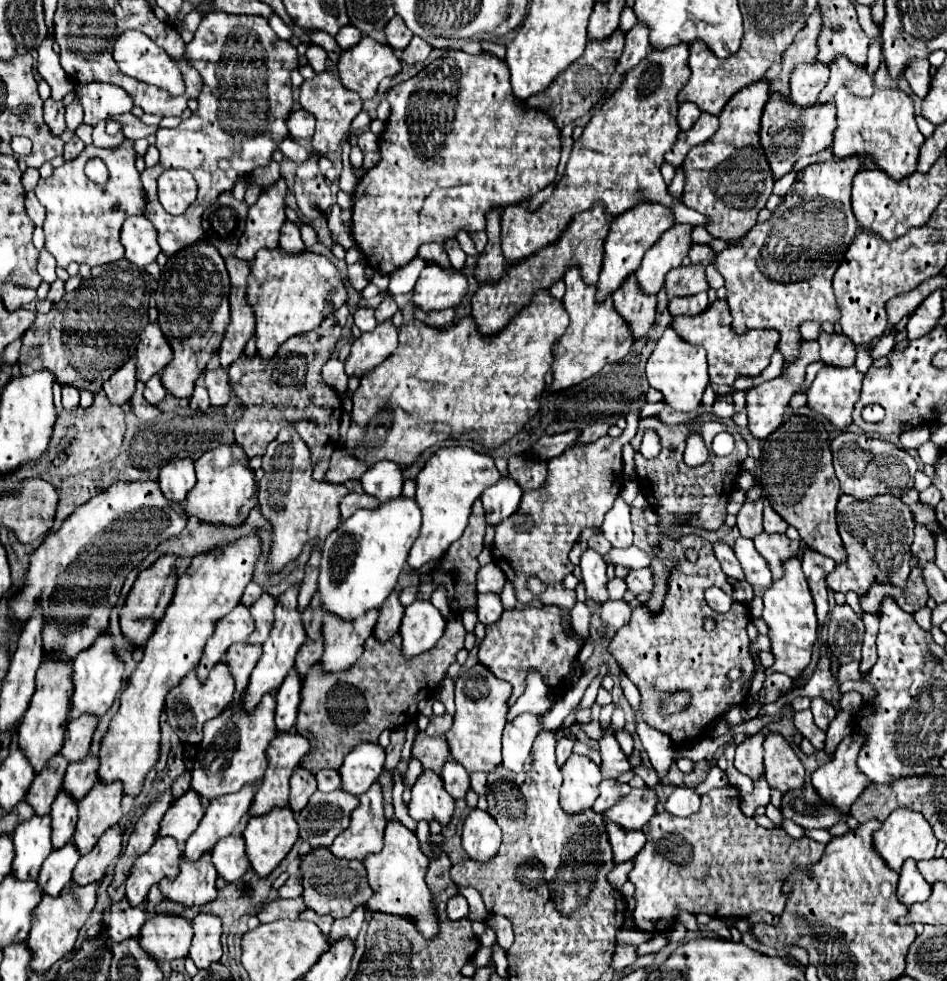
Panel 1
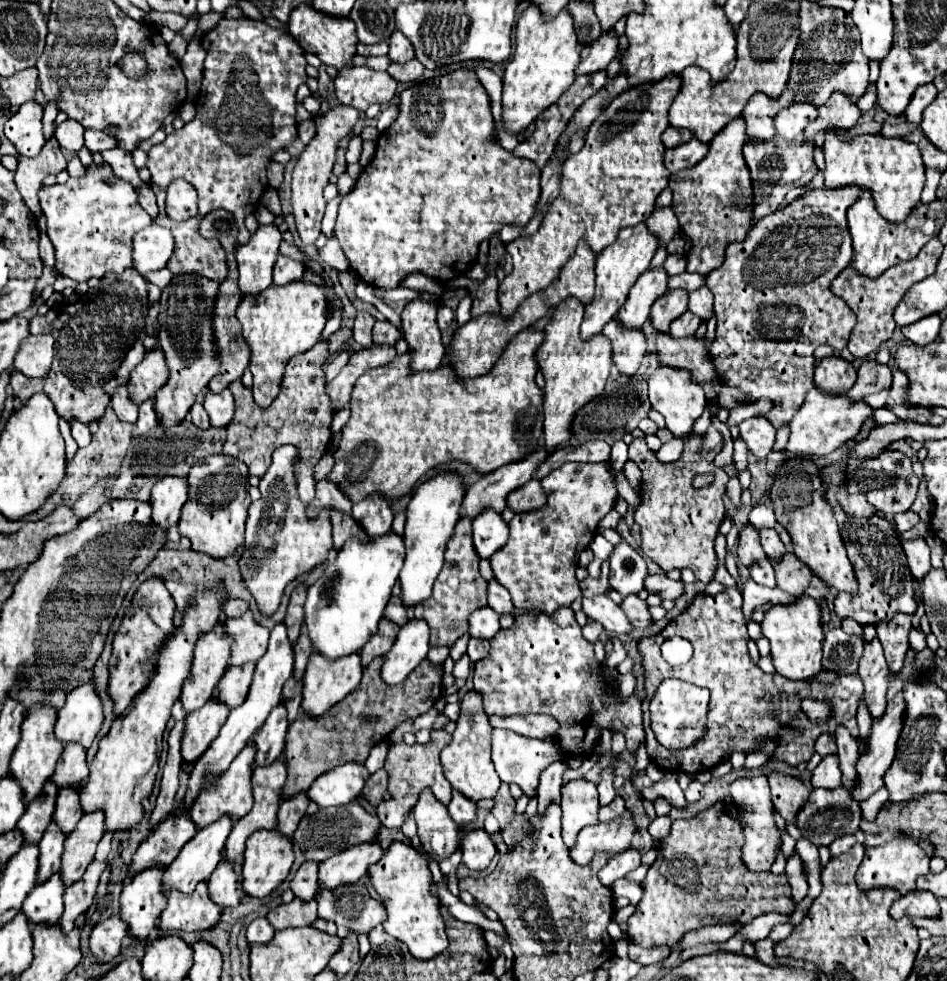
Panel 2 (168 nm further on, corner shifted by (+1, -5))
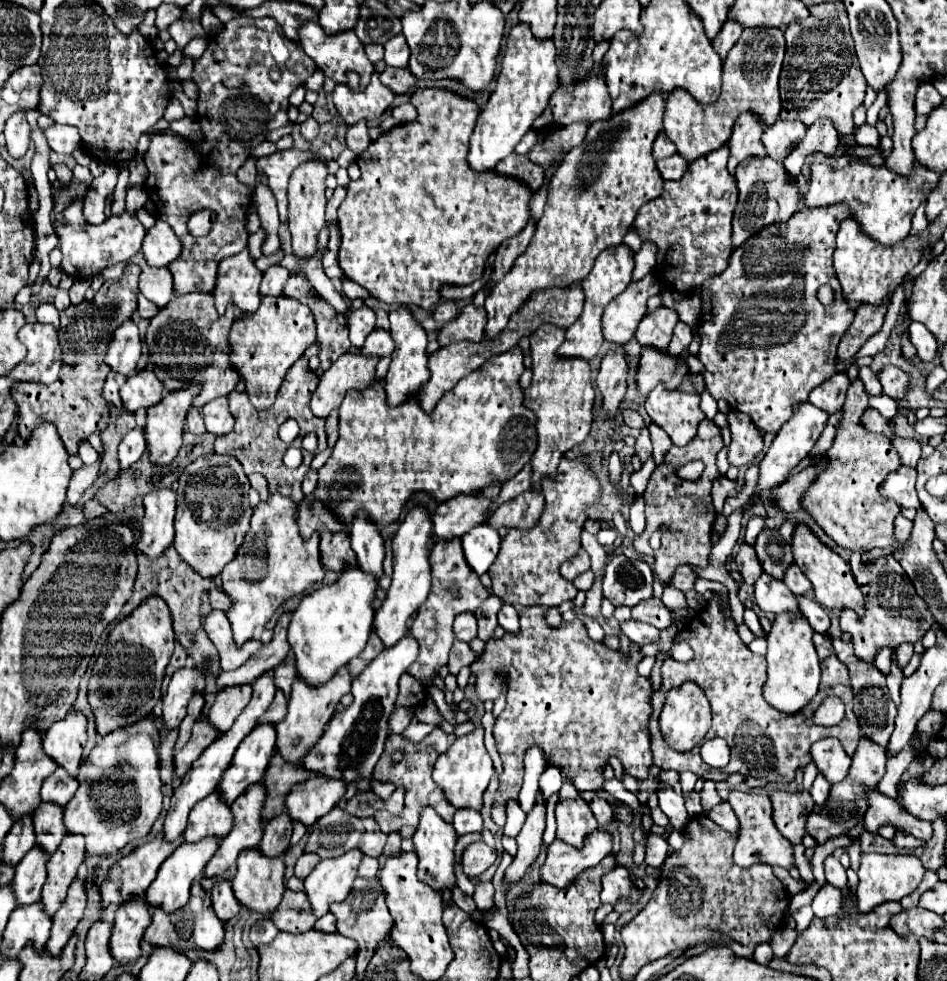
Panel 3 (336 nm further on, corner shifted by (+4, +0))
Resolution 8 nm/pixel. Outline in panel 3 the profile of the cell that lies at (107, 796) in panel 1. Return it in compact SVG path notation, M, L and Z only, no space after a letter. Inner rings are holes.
M69 833L63 837L63 843L57 847L57 851L51 855L47 863L47 883L43 887L43 905L47 907L47 913L53 917L59 905L63 903L67 889L71 881L77 875L79 865L87 857L85 853L85 837Z

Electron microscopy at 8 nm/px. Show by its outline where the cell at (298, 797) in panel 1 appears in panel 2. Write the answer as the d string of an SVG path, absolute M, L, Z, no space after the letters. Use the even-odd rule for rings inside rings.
M298 794L290 800L282 800L280 804L280 810L278 810L278 832L286 838L292 838L294 830L298 828L298 822L300 818L304 816L306 812L306 806L308 806L308 798L306 794Z

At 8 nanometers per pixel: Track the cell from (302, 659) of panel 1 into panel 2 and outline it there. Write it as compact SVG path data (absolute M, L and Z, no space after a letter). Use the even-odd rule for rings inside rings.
M290 678L286 684L284 684L284 694L282 694L282 704L286 706L286 712L288 712L288 722L292 722L298 712L300 712L300 704L302 704L302 684L296 682L294 678Z

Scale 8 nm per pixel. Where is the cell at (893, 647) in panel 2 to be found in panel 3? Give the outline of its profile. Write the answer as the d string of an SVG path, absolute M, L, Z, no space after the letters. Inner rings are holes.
M891 651L891 671L887 673L887 689L895 705L899 705L899 687L903 681L903 669L897 665L897 651Z

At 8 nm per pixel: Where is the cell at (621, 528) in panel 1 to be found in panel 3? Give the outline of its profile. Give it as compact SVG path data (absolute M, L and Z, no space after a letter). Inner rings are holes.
M613 555L607 561L603 577L603 595L613 605L633 607L635 603L649 599L653 593L651 567L641 559L627 559L625 555Z

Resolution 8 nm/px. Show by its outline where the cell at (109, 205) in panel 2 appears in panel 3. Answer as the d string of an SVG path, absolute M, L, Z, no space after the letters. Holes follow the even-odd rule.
M77 195L75 199L67 203L67 207L57 215L53 223L55 233L59 237L59 249L63 253L61 271L77 279L93 277L99 273L99 269L109 267L109 265L129 263L131 257L139 253L139 247L145 235L145 227L141 225L141 221L127 209L121 215L107 217L101 225L87 223L83 215L83 203L85 203L85 197Z

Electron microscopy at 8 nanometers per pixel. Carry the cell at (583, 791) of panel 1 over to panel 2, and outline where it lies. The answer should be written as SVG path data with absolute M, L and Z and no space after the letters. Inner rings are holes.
M584 778L572 780L562 788L562 838L568 848L576 844L576 836L584 826L598 824L598 792Z

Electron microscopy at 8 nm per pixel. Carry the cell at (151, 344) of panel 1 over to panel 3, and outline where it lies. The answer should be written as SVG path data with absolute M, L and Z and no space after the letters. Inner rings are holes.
M145 367L137 371L135 375L127 377L125 385L121 387L121 399L123 407L129 413L135 413L139 409L147 409L163 397L163 383L157 379L153 367Z

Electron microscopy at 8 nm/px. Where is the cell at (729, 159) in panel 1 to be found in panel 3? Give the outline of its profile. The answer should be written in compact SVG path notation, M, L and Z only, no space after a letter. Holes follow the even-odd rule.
M725 143L723 147L711 151L709 155L703 155L703 157L691 161L685 175L679 181L665 181L663 193L657 199L653 199L651 203L645 203L639 209L639 215L635 217L633 227L639 231L641 239L643 241L649 239L649 241L657 243L657 247L659 247L657 267L655 267L659 279L665 277L663 281L667 281L675 291L691 293L691 289L695 285L701 285L707 277L723 271L731 257L731 251L733 251L731 221L733 221L733 211L737 205L739 189L737 189L735 177L727 169L727 159L729 159L729 145Z

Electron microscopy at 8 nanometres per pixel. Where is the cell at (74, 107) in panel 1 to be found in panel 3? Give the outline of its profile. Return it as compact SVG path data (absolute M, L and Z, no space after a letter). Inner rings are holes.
M51 125L45 129L45 137L49 141L49 147L57 153L73 153L83 145L79 129L71 125Z

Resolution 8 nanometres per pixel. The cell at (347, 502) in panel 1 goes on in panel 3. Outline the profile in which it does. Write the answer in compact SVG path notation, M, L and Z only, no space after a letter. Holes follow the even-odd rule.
M323 531L321 533L321 561L325 567L333 569L333 571L341 571L343 563L351 563L357 561L355 559L355 551L351 549L351 541L349 541L349 533L337 531Z

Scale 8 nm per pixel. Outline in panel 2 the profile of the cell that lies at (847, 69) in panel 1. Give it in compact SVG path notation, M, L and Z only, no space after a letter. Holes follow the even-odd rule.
M834 92L830 96L830 100L822 108L818 108L818 116L820 116L820 120L824 120L826 128L848 130L848 128L856 126L856 122L860 120L860 110L856 104L850 102L850 98L846 94Z

